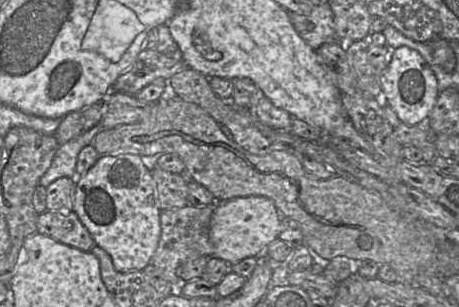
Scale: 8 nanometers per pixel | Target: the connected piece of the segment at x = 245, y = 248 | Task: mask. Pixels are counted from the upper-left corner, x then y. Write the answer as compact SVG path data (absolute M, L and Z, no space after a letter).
M262 196L236 197L214 204L209 236L213 256L229 266L248 257L261 258L268 246L278 238L281 214L272 200Z

